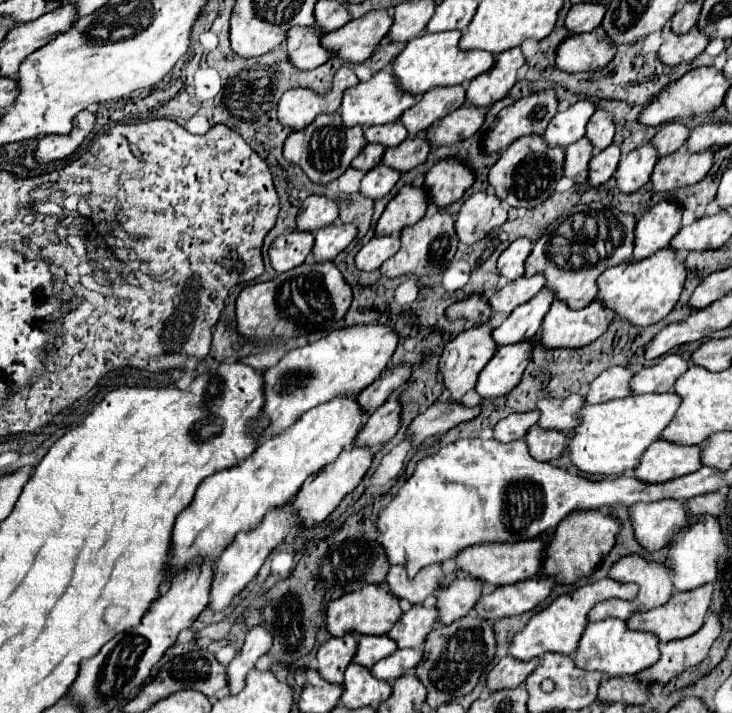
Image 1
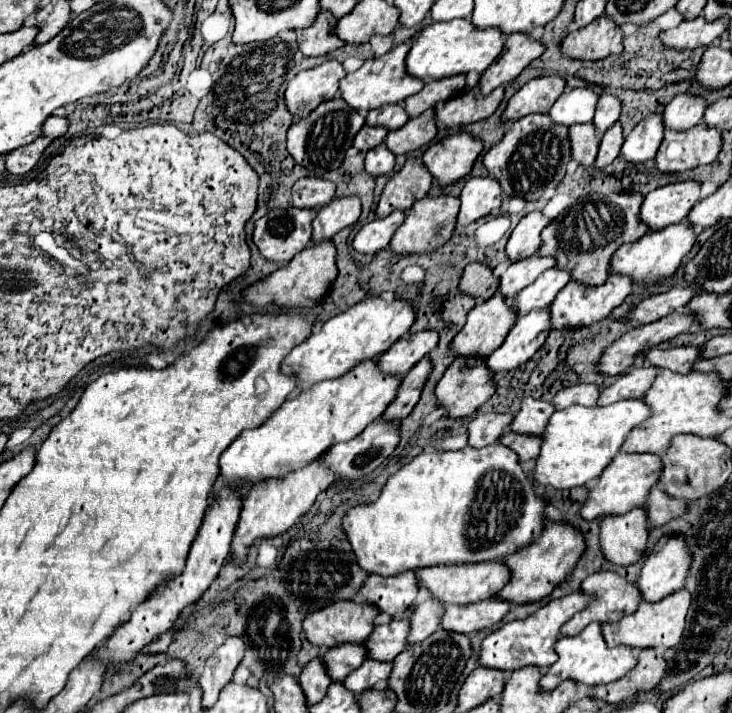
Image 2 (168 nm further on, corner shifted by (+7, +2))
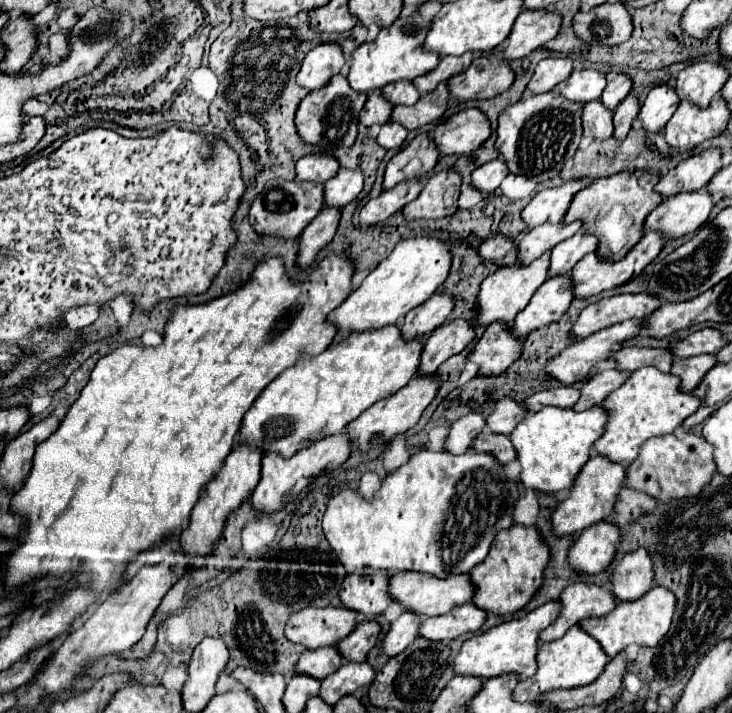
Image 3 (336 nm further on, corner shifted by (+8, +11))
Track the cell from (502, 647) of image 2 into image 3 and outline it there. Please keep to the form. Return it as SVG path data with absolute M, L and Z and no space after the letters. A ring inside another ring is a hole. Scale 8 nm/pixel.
M552 600L544 606L528 612L526 616L522 616L518 620L502 622L502 624L490 628L484 634L468 638L462 644L458 656L454 658L454 664L452 664L454 674L458 674L458 676L476 676L476 678L482 678L482 680L502 676L502 674L516 674L518 680L530 678L536 672L538 634L556 620L558 612L560 612L560 604Z

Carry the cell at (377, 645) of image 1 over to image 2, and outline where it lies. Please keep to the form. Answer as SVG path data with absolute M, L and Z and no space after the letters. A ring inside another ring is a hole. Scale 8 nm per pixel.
M335 645L327 649L323 661L327 665L327 673L333 681L343 681L353 669L361 667L367 659L365 645Z

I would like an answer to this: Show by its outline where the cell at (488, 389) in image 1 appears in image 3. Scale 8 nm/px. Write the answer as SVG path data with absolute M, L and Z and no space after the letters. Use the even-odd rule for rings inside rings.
M568 274L564 276L552 276L548 278L532 296L528 306L516 316L514 320L514 332L520 336L528 336L532 330L546 326L550 322L556 322L570 306L572 302L572 280L568 280Z

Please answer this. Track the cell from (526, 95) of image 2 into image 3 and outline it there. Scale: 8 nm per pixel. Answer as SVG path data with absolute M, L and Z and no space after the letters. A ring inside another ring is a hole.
M546 58L540 60L536 66L536 72L528 84L528 90L534 94L548 92L554 86L558 86L564 78L568 78L572 72L572 58Z

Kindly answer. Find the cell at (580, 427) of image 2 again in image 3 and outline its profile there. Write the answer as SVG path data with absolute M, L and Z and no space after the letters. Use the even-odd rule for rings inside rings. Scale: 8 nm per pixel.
M594 406L584 412L574 412L572 408L542 408L540 412L528 414L510 434L512 446L516 448L516 458L520 460L520 482L524 488L536 492L556 494L572 486L576 474L590 458L592 444L604 434L604 424L608 414L602 406Z

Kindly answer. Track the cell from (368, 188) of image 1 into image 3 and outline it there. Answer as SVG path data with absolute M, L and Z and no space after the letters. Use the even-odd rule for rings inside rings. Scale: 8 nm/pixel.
M388 120L386 124L382 124L380 128L380 134L378 134L378 142L384 146L384 148L398 148L402 146L402 142L406 140L408 136L408 130L402 126L402 124L396 124L394 120Z

